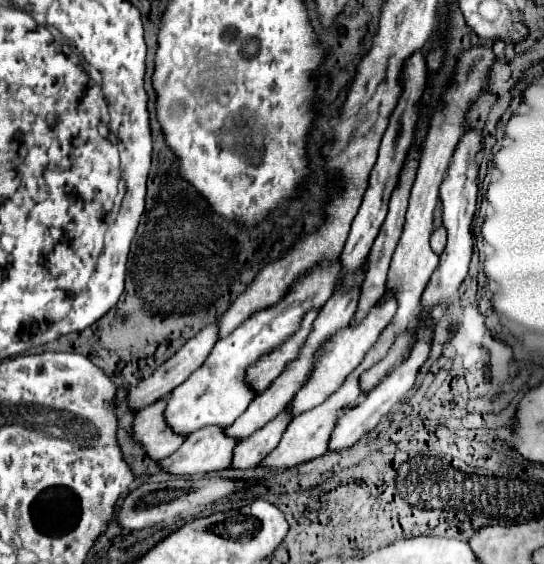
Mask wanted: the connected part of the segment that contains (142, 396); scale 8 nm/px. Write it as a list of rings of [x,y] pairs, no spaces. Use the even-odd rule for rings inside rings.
[[[214,321],[214,323],[206,325],[198,335],[194,335],[176,355],[172,355],[166,363],[162,363],[150,377],[142,379],[138,385],[134,385],[132,389],[128,389],[128,395],[126,395],[126,405],[128,405],[128,409],[136,413],[136,411],[140,411],[142,407],[148,407],[148,405],[152,405],[152,403],[156,403],[156,401],[166,399],[166,397],[172,393],[174,387],[178,387],[182,381],[186,381],[186,379],[206,361],[206,357],[210,355],[210,349],[214,347],[214,343],[216,343],[218,339],[220,339],[220,337],[218,337],[218,321]]]

